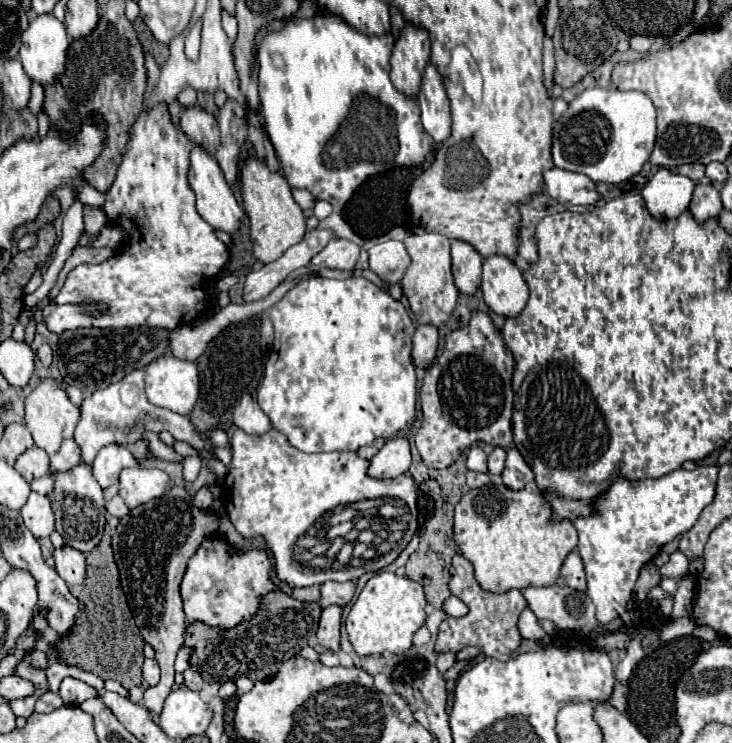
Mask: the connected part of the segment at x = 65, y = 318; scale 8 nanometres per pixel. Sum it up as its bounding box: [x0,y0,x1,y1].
[42,106,230,334]

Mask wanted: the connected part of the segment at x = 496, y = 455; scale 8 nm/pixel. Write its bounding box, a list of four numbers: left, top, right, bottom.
[488,448,506,474]

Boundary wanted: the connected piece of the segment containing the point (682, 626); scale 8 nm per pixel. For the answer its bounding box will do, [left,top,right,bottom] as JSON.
[660,618,694,642]

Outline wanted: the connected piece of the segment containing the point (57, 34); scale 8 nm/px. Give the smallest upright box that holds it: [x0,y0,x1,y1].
[20,14,66,84]

